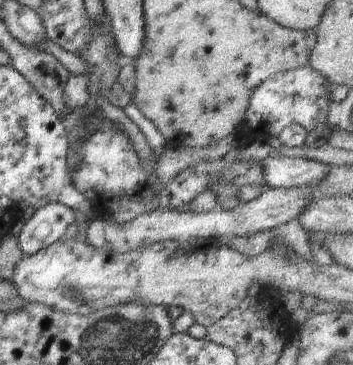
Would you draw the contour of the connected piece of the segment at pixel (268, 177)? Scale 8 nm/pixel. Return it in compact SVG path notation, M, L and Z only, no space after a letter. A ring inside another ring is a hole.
M279 155L265 158L258 163L264 175L264 182L270 188L296 188L311 185L323 179L331 166L307 158L288 158Z

